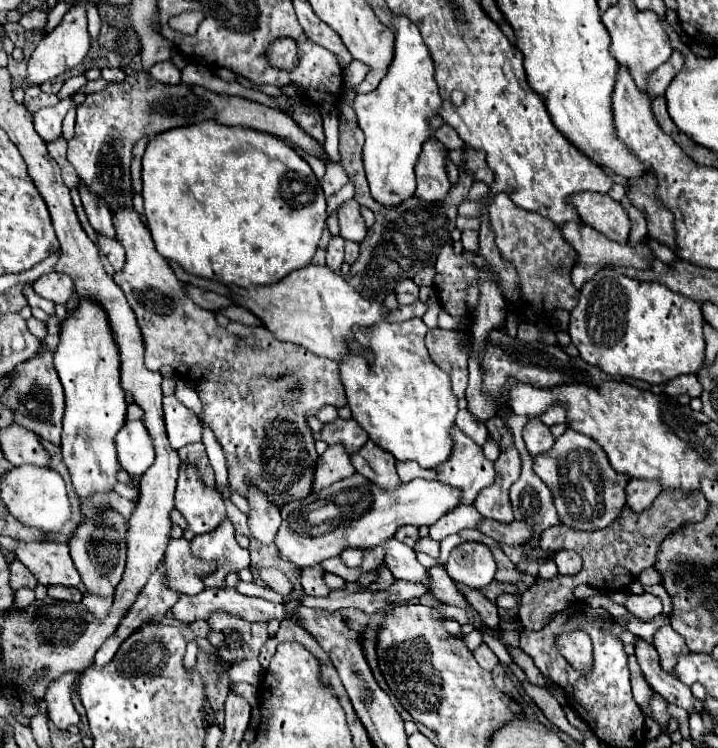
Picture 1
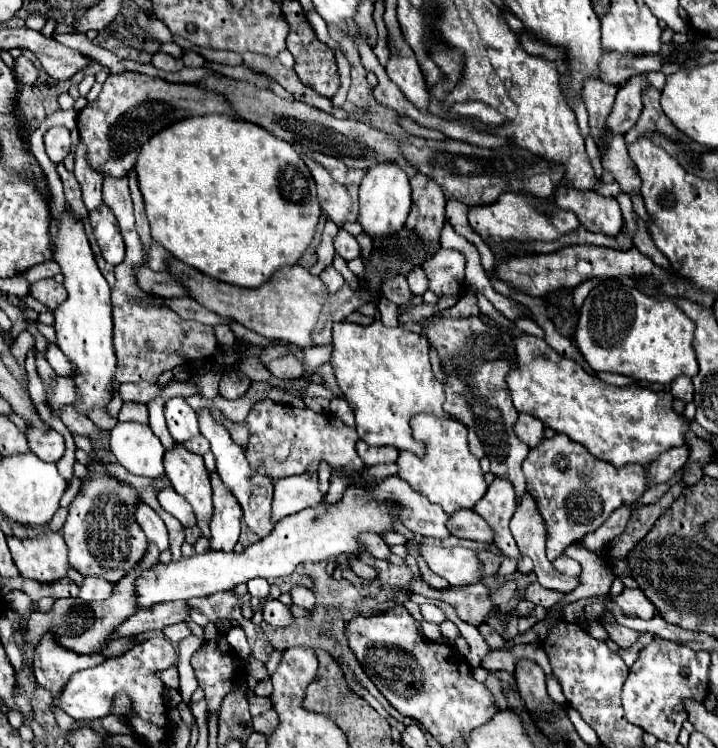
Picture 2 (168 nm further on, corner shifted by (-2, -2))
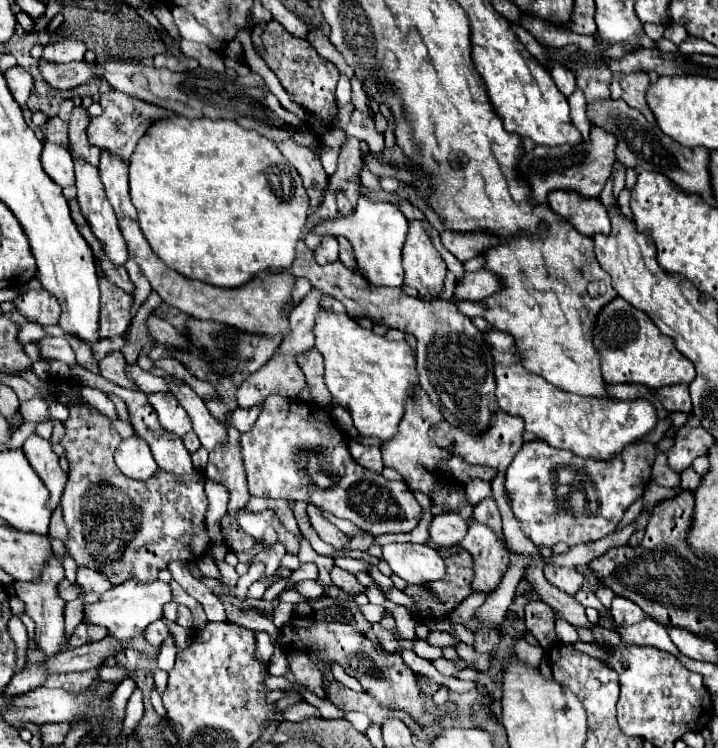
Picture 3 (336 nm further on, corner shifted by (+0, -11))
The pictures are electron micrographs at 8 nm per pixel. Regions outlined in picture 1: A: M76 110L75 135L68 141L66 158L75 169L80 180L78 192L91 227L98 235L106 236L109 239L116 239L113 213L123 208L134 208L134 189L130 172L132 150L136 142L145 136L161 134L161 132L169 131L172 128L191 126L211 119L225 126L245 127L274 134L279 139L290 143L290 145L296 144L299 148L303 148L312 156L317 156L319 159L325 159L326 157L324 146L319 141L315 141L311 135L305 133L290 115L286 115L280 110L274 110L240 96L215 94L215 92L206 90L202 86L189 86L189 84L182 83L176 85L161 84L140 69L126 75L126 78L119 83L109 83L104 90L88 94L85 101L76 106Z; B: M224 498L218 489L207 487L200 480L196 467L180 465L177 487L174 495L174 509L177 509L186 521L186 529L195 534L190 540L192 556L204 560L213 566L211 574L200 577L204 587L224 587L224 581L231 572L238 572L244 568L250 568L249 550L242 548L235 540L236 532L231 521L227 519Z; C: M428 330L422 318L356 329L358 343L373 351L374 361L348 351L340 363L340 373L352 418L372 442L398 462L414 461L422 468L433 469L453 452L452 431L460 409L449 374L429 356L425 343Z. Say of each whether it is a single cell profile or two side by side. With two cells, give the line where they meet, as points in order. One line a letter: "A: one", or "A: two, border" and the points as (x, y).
A: two, border (80, 185), (82, 184), (90, 193), (101, 200), (112, 213)
B: two, border (226, 519), (211, 531), (195, 535)
C: one

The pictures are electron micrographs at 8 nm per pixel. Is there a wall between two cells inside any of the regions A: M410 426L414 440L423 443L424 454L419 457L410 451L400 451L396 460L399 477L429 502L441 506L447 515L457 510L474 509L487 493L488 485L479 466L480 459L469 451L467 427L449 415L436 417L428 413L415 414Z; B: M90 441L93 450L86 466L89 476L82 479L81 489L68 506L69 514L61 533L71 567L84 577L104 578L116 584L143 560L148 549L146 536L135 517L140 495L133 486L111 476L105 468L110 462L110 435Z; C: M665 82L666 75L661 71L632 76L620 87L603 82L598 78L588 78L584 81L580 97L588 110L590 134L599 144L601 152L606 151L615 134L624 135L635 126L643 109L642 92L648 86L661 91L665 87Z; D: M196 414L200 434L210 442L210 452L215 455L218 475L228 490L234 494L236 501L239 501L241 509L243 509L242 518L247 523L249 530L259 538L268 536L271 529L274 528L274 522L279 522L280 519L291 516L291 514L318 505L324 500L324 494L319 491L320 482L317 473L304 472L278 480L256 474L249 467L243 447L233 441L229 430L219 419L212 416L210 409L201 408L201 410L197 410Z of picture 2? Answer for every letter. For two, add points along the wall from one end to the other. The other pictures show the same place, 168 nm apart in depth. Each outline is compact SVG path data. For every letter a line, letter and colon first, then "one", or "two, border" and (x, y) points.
A: one
B: one
C: two, border (618, 87), (612, 107), (605, 120), (604, 134), (599, 139), (599, 143)
D: two, border (273, 480), (273, 495), (269, 517), (273, 522)

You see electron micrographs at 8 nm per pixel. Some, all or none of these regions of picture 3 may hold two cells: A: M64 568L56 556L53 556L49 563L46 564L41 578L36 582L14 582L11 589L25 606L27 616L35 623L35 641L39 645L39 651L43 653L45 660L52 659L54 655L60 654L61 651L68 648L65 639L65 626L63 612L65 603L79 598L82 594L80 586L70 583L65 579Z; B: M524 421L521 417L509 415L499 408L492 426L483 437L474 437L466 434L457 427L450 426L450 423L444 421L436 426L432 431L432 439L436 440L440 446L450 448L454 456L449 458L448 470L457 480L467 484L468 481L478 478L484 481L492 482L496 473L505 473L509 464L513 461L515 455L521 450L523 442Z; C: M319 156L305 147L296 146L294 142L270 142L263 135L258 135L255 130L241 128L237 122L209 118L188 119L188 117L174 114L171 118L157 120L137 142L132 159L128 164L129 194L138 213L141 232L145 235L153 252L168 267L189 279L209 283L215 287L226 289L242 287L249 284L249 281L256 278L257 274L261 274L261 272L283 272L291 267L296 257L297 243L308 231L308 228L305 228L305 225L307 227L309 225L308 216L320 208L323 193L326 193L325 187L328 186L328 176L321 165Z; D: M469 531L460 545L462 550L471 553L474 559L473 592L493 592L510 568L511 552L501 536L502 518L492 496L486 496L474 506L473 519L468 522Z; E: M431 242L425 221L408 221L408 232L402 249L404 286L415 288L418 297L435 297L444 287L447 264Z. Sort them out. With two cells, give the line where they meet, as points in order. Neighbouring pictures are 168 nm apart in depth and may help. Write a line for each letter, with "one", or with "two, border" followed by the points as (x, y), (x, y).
A: two, border (64, 578), (57, 584), (56, 591), (66, 601)
B: two, border (454, 456), (458, 455), (468, 462), (488, 465), (498, 471)
C: two, border (276, 143), (280, 152), (301, 177), (311, 211)
D: two, border (473, 519), (486, 523), (500, 533)
E: one

